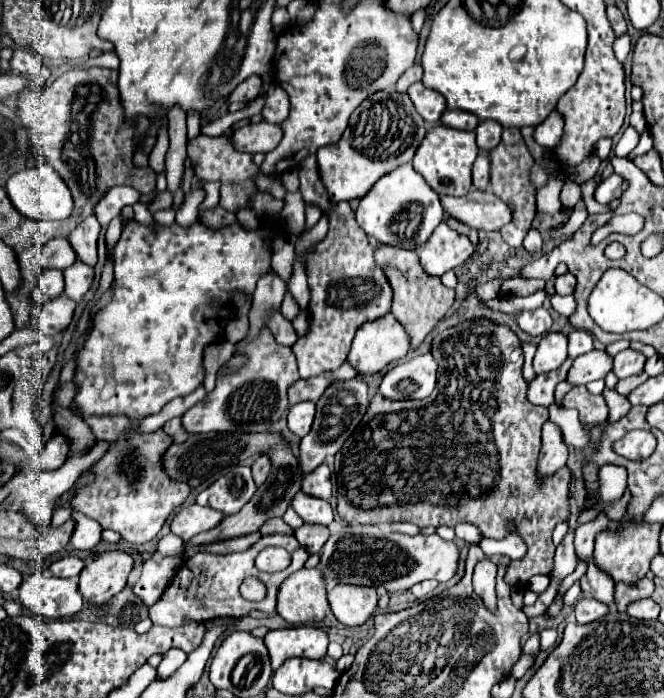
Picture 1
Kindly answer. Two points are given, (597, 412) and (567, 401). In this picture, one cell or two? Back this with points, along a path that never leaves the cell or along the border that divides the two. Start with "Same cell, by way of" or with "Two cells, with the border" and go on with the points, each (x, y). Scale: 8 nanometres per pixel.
Same cell, by way of (581, 400)

